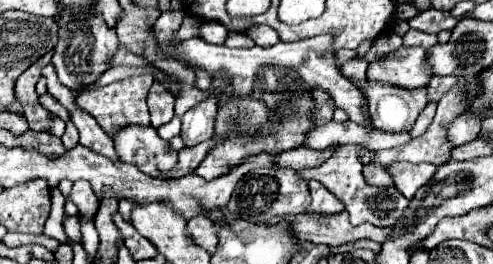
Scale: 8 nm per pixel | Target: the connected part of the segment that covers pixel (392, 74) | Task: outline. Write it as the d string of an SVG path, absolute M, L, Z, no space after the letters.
M400 48L368 66L370 82L384 82L406 90L424 88L432 78L424 48Z

